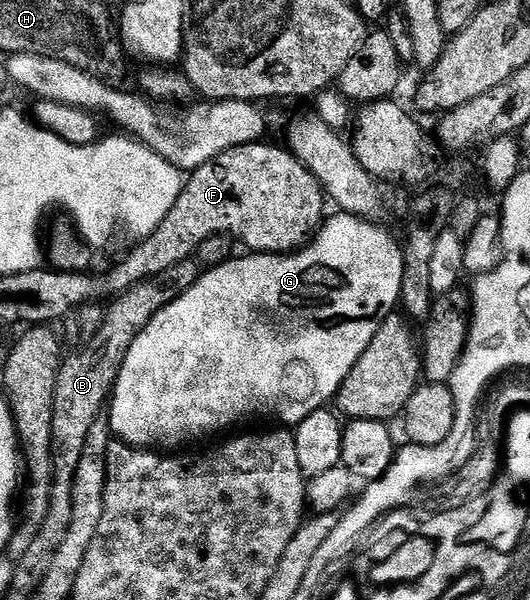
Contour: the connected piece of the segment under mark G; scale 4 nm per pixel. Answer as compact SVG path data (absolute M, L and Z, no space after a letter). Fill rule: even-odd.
M335 212L323 220L322 228L314 234L314 240L304 249L296 253L254 253L250 257L235 256L218 265L214 269L206 269L198 278L198 282L180 299L168 303L168 307L153 317L136 335L124 363L120 367L120 375L114 384L112 396L108 402L110 431L117 440L127 445L153 447L158 451L178 451L181 445L189 441L198 441L209 433L218 433L221 429L230 429L241 423L245 417L258 417L261 413L271 413L274 417L282 417L281 424L286 427L297 427L312 411L323 408L333 402L338 395L338 388L352 371L352 367L364 355L368 343L380 331L384 318L399 308L402 299L402 280L406 259L401 244L394 242L394 237L386 229L373 225L373 220L363 219L357 213Z

